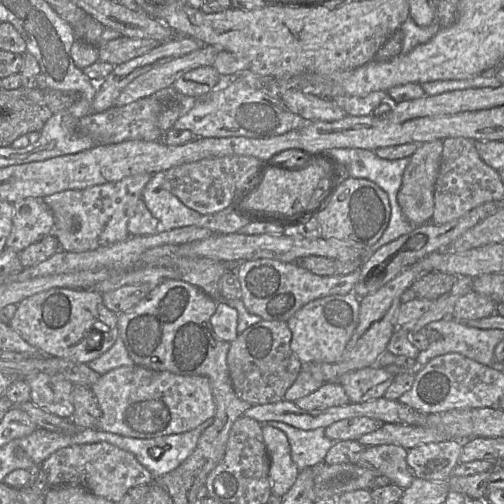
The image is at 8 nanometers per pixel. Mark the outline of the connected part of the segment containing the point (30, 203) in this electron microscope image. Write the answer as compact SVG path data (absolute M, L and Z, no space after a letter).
M27 198L13 203L12 229L6 247L21 252L52 233L54 215L43 199Z

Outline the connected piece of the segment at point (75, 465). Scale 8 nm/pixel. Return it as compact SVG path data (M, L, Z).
M108 442L76 444L58 449L41 463L48 488L78 485L96 496L119 503L127 491L135 486L153 483L151 473L129 451Z

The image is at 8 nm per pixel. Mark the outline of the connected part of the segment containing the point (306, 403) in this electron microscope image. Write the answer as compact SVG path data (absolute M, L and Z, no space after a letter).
M329 381L294 403L304 410L316 410L344 406L351 402L343 386L338 381Z

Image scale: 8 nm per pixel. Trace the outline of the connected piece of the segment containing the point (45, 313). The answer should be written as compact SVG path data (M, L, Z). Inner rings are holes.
M51 288L22 300L9 325L46 356L88 364L114 345L119 336L118 319L119 315L104 305L99 291Z

